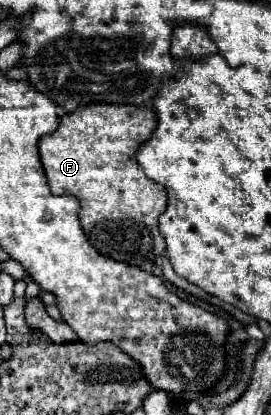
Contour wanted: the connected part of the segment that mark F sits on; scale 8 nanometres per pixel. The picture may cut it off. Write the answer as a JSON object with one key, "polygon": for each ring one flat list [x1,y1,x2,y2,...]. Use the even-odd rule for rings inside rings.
{"polygon":[[94,103,78,107,76,111,64,115,54,133,40,137,38,151,40,161,50,185,50,191,56,195,74,195,80,201,80,225,88,241,106,257,144,267,156,261,164,253,166,243,158,231,158,217,166,209,166,189,160,183,154,183,142,173,134,153,144,143,156,127,156,113,148,107,136,105,112,105,112,103]]}

